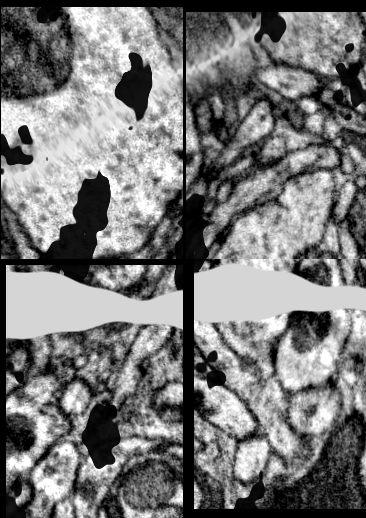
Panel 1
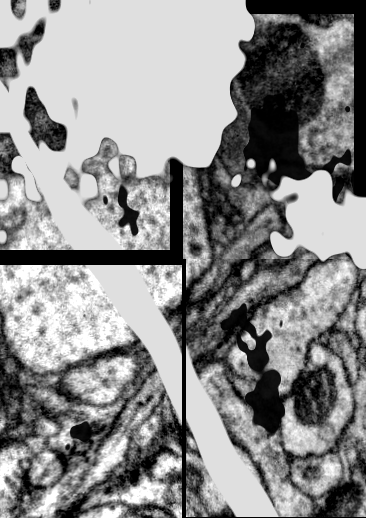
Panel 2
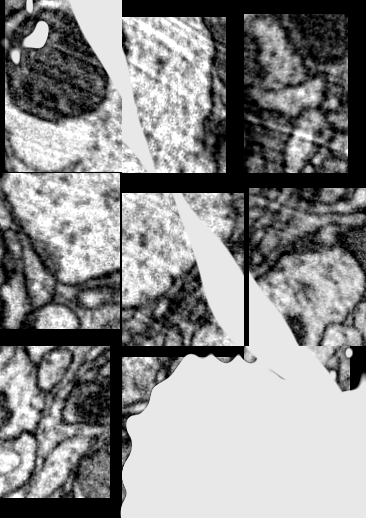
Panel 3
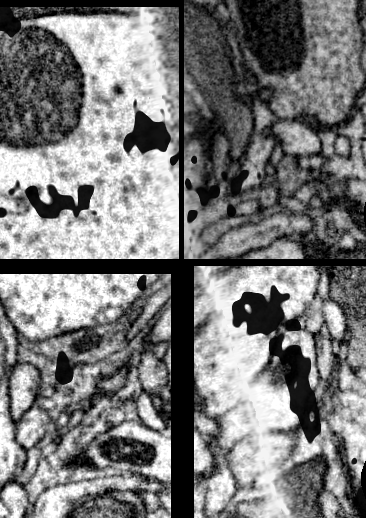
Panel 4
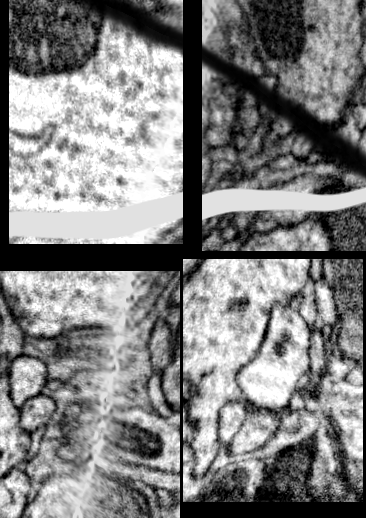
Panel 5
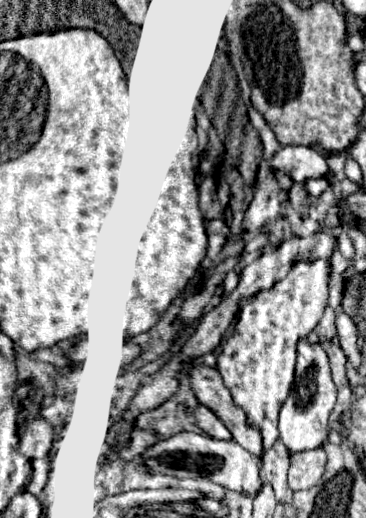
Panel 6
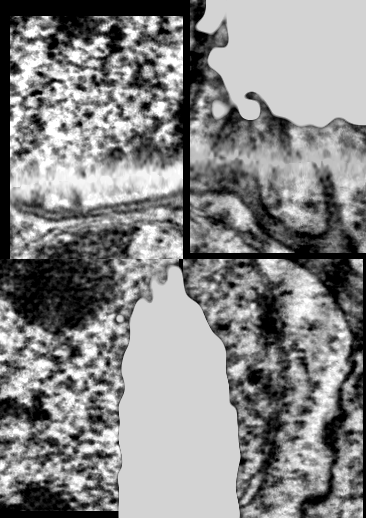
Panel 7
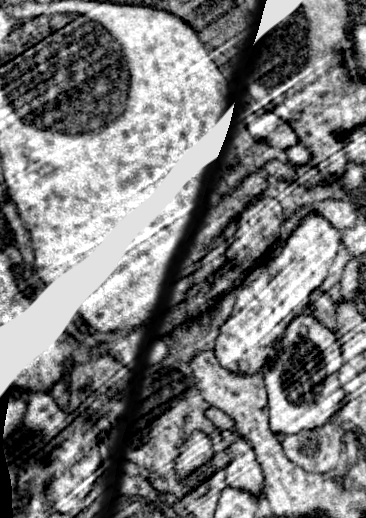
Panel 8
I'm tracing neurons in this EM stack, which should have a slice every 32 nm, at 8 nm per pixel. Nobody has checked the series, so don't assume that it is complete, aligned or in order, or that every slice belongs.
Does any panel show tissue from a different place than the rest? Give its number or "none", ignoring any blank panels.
7

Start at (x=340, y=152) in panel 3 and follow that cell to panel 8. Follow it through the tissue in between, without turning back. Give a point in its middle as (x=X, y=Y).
(x=268, y=128)

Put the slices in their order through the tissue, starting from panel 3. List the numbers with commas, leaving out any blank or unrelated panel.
3, 5, 4, 6, 1, 2, 8

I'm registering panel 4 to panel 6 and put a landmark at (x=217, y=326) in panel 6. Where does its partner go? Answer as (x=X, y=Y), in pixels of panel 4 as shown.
(x=200, y=312)

